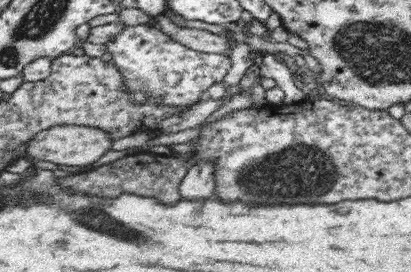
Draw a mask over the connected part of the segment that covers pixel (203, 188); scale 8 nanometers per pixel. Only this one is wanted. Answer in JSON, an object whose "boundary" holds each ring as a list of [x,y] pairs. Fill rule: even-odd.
{"boundary":[[[211,162],[193,164],[179,186],[181,200],[186,202],[202,202],[214,197],[214,179]]]}

